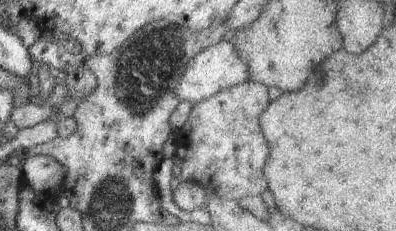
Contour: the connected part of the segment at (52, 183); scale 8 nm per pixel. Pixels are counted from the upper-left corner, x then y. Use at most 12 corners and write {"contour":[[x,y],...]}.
{"contour":[[22,155],[25,186],[60,194],[66,170],[45,155]]}

